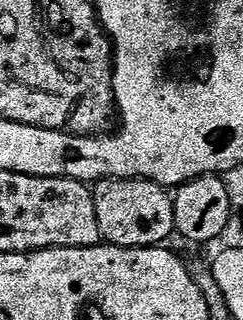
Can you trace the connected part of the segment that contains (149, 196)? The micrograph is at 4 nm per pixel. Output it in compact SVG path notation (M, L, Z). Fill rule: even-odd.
M100 179L93 184L94 204L96 205L96 221L100 221L100 233L103 240L112 247L156 247L167 242L169 235L175 234L174 230L174 201L171 192L161 183L154 183L150 179Z

